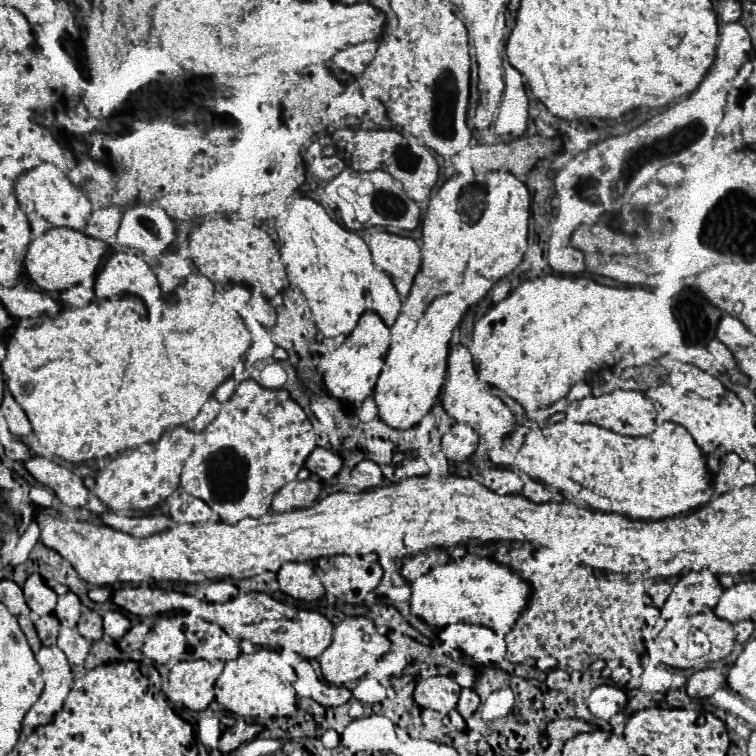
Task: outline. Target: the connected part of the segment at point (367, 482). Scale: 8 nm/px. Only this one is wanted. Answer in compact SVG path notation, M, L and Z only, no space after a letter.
M361 460L351 471L354 486L360 491L374 488L381 484L381 468L373 460Z

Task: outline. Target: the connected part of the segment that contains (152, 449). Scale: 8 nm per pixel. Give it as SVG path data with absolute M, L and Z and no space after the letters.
M177 426L173 430L167 430L157 442L143 444L109 460L99 470L95 478L95 488L91 492L99 496L101 502L113 512L153 508L177 490L181 466L191 456L193 444L195 444L195 434L189 428Z

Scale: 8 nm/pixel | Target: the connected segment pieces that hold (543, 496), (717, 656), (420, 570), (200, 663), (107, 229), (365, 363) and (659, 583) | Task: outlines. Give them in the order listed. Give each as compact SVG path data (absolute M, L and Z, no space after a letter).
M523 478L521 494L533 502L549 502L551 500L551 490L545 484L541 484L539 480L531 480L531 478Z
M703 612L701 616L697 616L697 628L701 628L709 640L711 640L711 652L709 652L709 660L721 660L725 658L733 646L735 646L735 628L731 622L721 620L715 616L715 612Z
M431 548L427 552L419 552L411 558L407 558L401 574L407 578L407 582L413 582L415 578L429 572L433 566L443 564L443 562L449 562L449 554L443 548Z
M179 660L169 666L167 684L173 702L189 710L205 710L213 700L213 686L223 670L220 660Z
M99 206L99 208L95 208L89 214L89 218L87 218L85 234L107 241L118 230L120 223L119 214L121 212L119 212L117 206Z
M365 312L353 332L343 340L343 344L331 354L331 360L325 362L325 388L331 396L351 402L355 408L363 404L363 400L373 394L377 376L383 368L385 356L389 352L389 326L375 312Z
M643 580L643 586L645 586L645 592L651 596L655 606L661 606L671 592L671 584L665 580Z

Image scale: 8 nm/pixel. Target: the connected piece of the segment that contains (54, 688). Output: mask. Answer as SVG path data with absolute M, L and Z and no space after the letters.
M57 646L41 648L37 652L37 662L41 664L41 674L45 684L39 700L25 716L25 724L31 728L47 724L55 716L55 712L65 702L73 684L71 664Z

